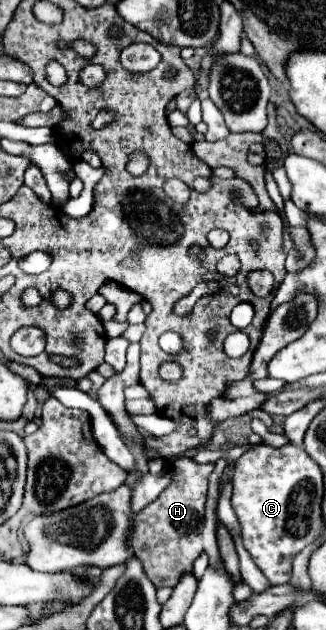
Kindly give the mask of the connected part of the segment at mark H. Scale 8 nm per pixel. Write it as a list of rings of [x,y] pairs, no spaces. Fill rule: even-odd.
[[[186,455],[170,459],[168,473],[172,473],[172,483],[134,521],[134,555],[144,563],[144,571],[156,587],[174,587],[184,573],[192,571],[192,563],[202,553],[200,529],[204,523],[208,475],[212,471],[212,463],[198,465]]]

